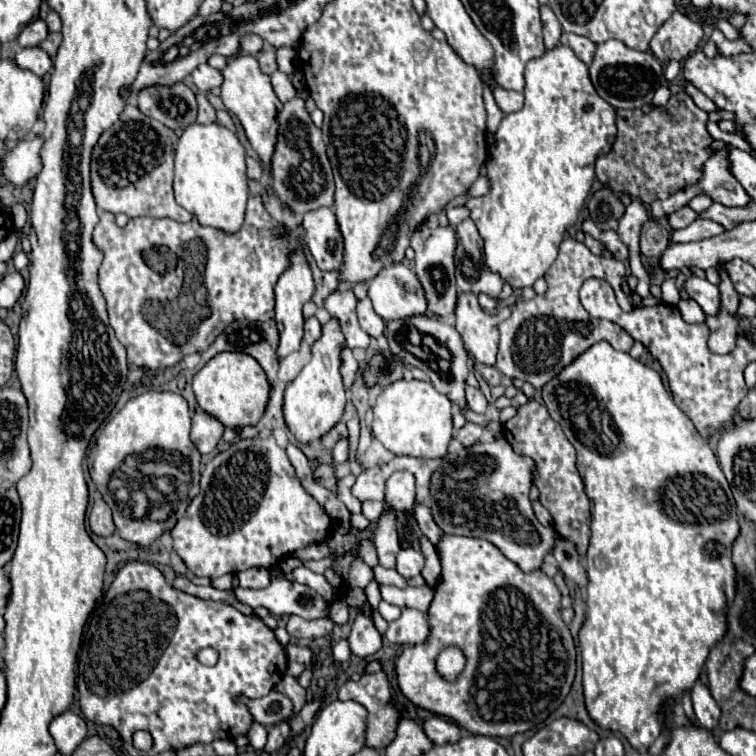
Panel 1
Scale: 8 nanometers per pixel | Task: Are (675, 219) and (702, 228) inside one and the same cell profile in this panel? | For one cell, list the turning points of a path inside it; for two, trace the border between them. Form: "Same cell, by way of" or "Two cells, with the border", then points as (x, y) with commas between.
Two cells, with the border (674, 230), (681, 230), (682, 228), (689, 226), (690, 224), (692, 224), (692, 222), (694, 222), (694, 220), (696, 220), (696, 218), (699, 217)

